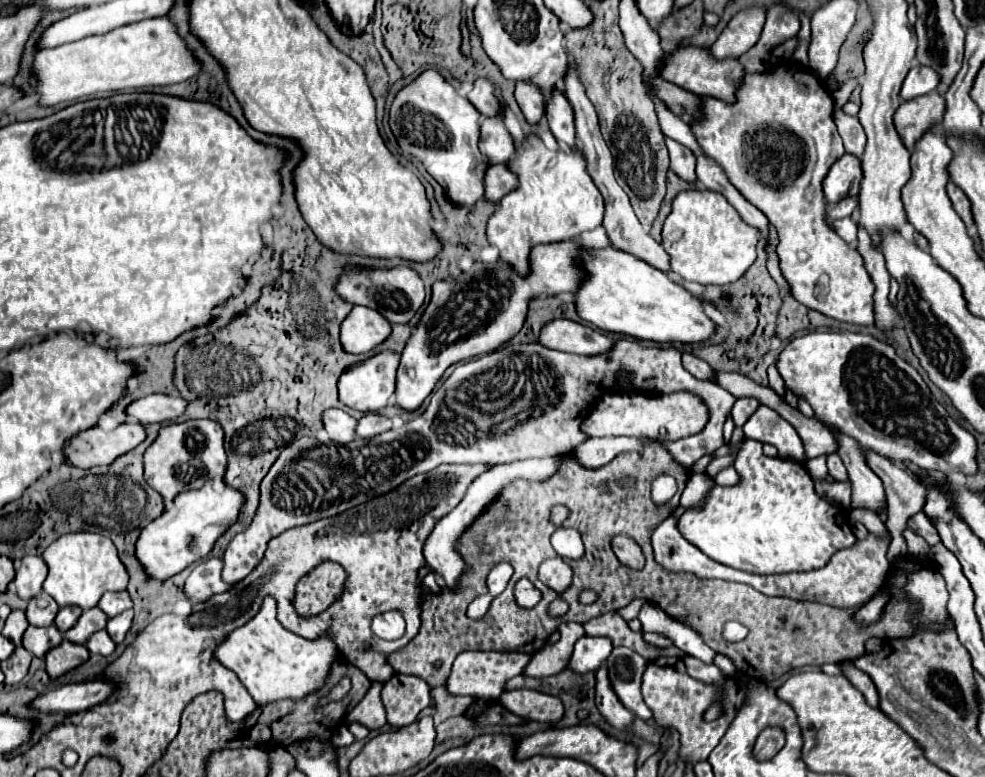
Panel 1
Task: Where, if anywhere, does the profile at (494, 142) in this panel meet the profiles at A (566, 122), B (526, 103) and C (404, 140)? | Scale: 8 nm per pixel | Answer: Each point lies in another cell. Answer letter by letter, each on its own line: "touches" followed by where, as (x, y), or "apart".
A: apart
B: apart
C: touches (478, 142)

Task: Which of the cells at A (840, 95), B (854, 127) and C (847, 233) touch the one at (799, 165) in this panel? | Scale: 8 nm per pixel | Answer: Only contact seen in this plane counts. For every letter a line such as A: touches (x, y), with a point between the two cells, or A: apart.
A: touches (832, 100)
B: touches (838, 133)
C: touches (843, 239)

